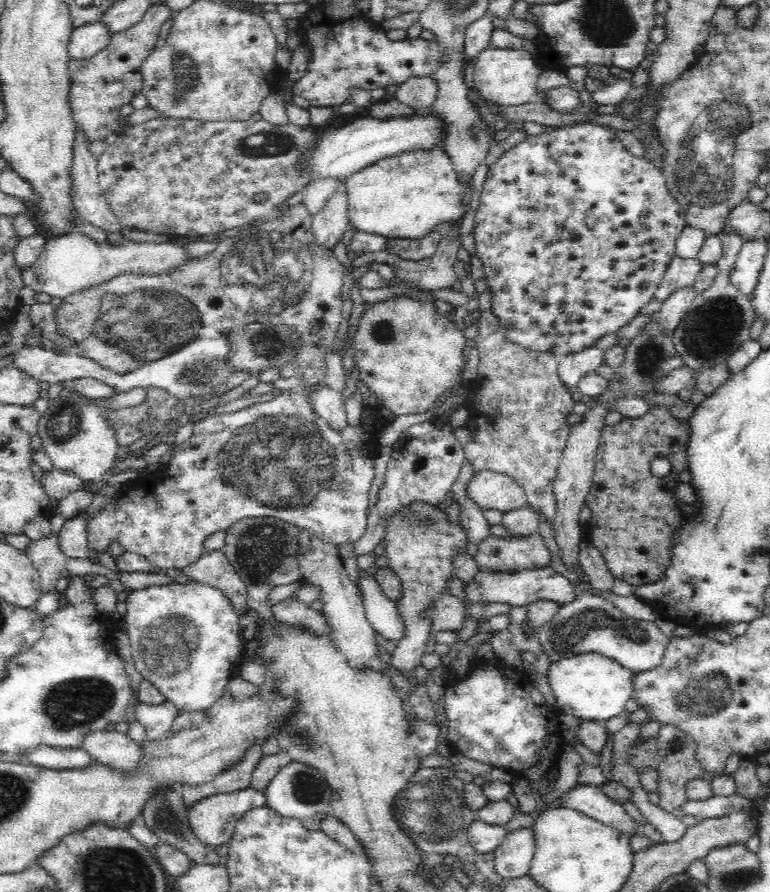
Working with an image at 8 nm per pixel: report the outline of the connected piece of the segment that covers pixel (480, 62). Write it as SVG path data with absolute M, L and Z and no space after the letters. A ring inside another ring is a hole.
M486 47L474 58L473 88L483 100L500 107L519 106L535 99L541 71L525 50Z

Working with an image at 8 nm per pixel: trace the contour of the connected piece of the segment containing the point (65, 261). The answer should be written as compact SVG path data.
M73 230L71 233L59 237L52 237L44 245L42 254L39 259L30 268L21 269L21 277L24 286L29 286L34 292L44 292L51 297L64 299L76 292L82 292L82 290L90 290L90 288L96 288L100 284L104 284L106 280L112 280L112 277L116 278L118 274L151 274L158 276L158 274L166 274L166 272L172 272L174 268L186 264L188 260L191 260L186 253L184 253L184 246L180 247L176 244L168 242L164 243L146 243L135 242L126 239L123 243L112 244L110 242L98 243L96 240Z

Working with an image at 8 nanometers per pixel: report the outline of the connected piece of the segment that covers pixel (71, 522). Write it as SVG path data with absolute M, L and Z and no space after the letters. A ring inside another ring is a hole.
M82 516L68 519L57 534L58 546L67 558L86 558L87 532Z

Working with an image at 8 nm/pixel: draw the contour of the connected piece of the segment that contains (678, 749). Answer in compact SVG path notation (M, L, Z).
M664 724L660 727L658 738L656 739L656 767L659 774L658 795L660 795L659 808L666 810L669 814L677 816L679 806L687 802L686 784L693 779L703 779L707 781L708 776L700 770L699 764L695 760L695 742L690 735L679 730L678 727Z

